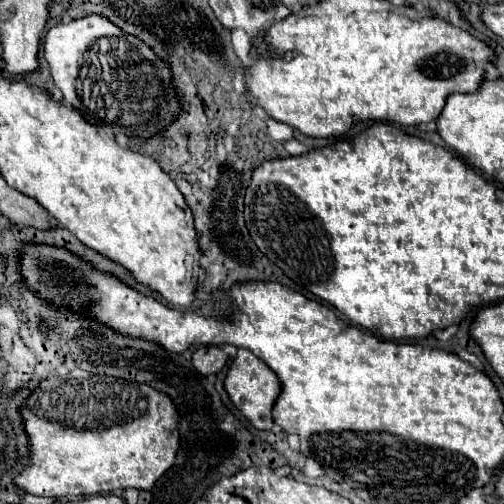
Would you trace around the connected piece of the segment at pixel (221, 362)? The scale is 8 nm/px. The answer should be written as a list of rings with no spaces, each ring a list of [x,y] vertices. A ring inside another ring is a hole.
[[[197,348],[193,354],[193,366],[203,376],[221,372],[225,364],[227,364],[227,354],[221,348]]]

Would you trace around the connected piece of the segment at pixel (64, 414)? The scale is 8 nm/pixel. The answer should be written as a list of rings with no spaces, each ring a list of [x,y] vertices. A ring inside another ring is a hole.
[[[79,368],[63,378],[43,378],[35,392],[31,392],[31,396],[21,404],[19,412],[29,438],[29,464],[19,476],[13,478],[13,482],[23,492],[35,496],[88,497],[125,488],[151,490],[159,476],[163,476],[163,472],[173,464],[179,448],[179,416],[169,396],[153,390],[147,384],[97,376]]]

